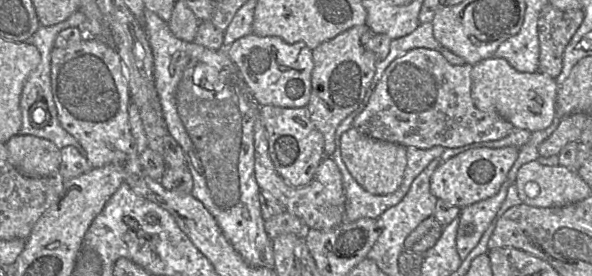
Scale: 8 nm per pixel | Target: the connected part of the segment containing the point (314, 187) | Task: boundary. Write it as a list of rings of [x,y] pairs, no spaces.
[[[259,116],[254,126],[255,162],[254,172],[260,192],[269,192],[284,207],[284,210],[302,220],[306,229],[330,230],[346,222],[345,201],[341,173],[331,156],[326,156],[320,163],[312,181],[304,187],[287,184],[275,170],[268,152],[268,139],[265,127]]]

